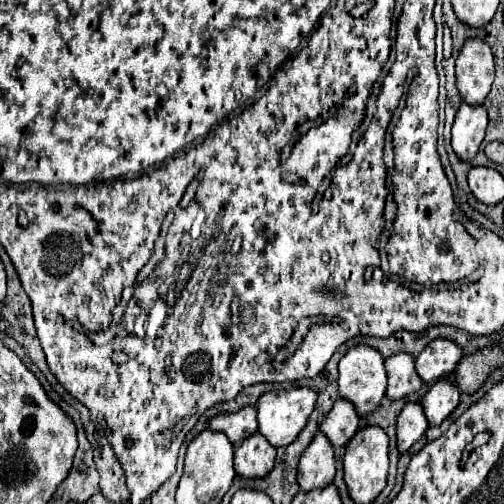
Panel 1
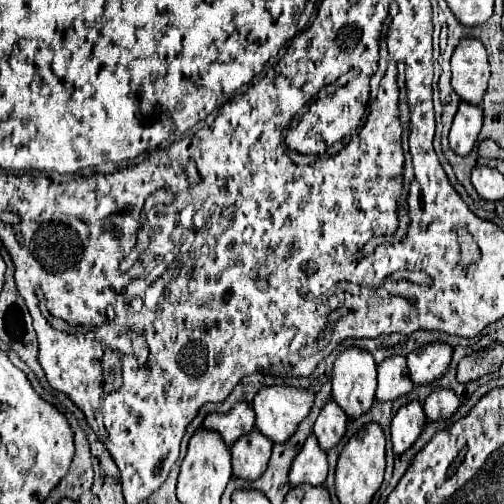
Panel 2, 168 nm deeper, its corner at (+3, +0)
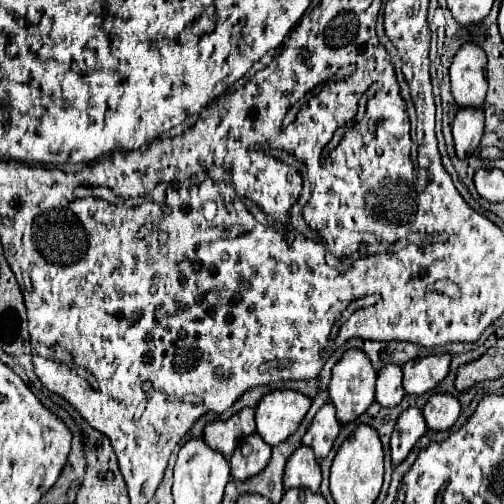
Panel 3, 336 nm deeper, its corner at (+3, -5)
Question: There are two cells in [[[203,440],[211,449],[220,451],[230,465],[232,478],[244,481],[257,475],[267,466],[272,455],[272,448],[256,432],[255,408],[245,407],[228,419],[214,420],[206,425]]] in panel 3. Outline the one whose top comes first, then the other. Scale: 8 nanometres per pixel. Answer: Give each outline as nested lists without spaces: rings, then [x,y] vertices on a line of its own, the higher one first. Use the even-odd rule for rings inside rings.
[[[245,407],[228,419],[208,423],[202,438],[211,449],[220,451],[230,460],[238,444],[255,432],[255,408]]]
[[[257,432],[248,435],[236,447],[228,460],[232,478],[244,481],[257,475],[267,466],[272,455],[272,448],[265,443]]]

